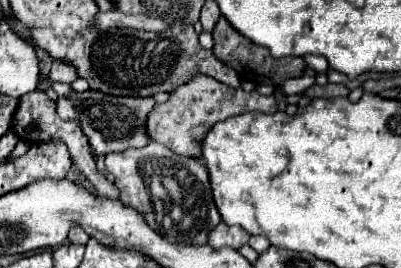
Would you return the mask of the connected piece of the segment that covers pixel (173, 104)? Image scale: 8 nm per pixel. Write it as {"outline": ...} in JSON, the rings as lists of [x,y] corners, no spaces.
{"outline":[[[196,76],[188,84],[180,86],[170,94],[170,100],[164,104],[156,104],[154,110],[148,116],[146,128],[154,142],[166,144],[180,156],[192,156],[202,158],[200,152],[200,140],[204,140],[206,132],[220,120],[226,120],[230,116],[238,116],[244,112],[262,112],[262,114],[274,114],[278,112],[278,100],[276,96],[262,96],[256,90],[244,92],[242,88],[230,88],[210,76]]]}

